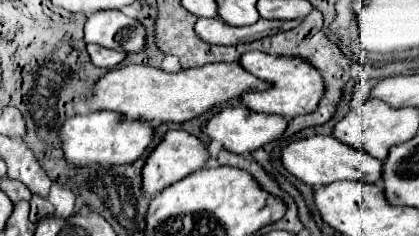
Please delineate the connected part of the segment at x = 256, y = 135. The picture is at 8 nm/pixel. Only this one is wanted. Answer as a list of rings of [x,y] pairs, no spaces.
[[[238,106],[238,108],[224,108],[212,120],[208,120],[204,132],[212,140],[218,140],[226,150],[236,152],[236,154],[248,154],[268,142],[278,140],[286,132],[286,128],[288,128],[288,120],[280,114],[264,114],[264,112],[254,112],[250,108]]]

